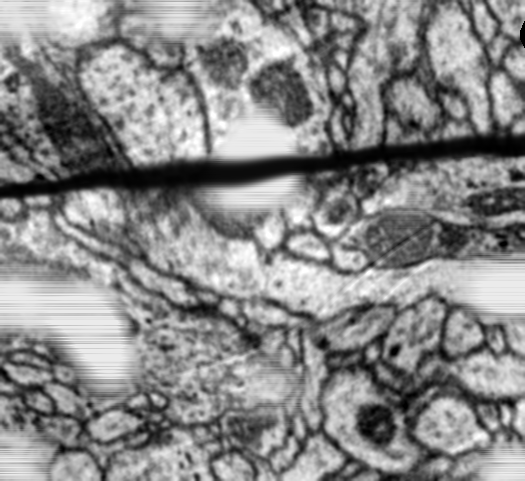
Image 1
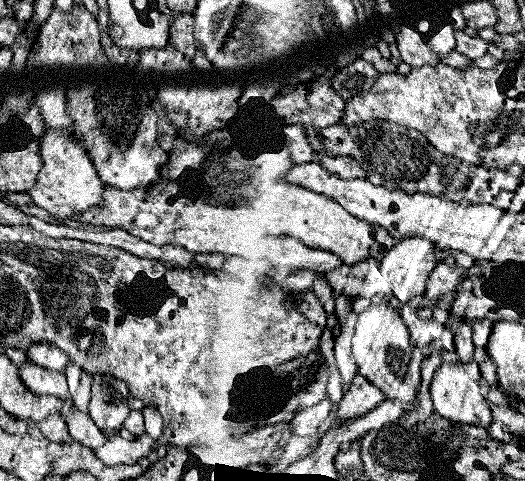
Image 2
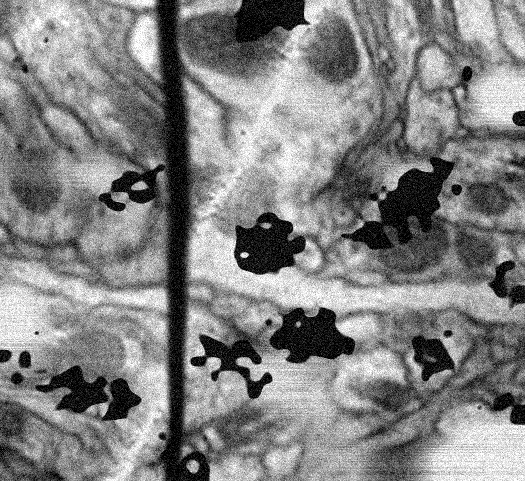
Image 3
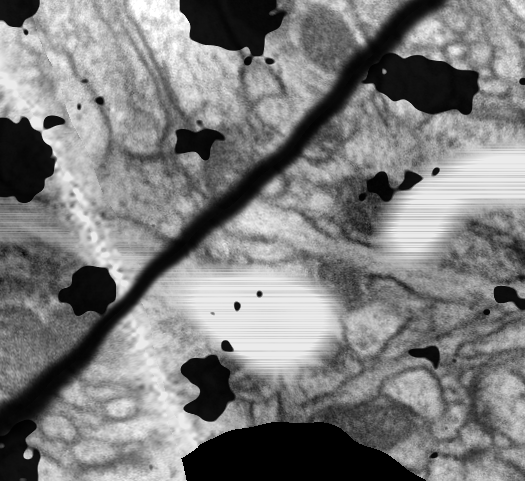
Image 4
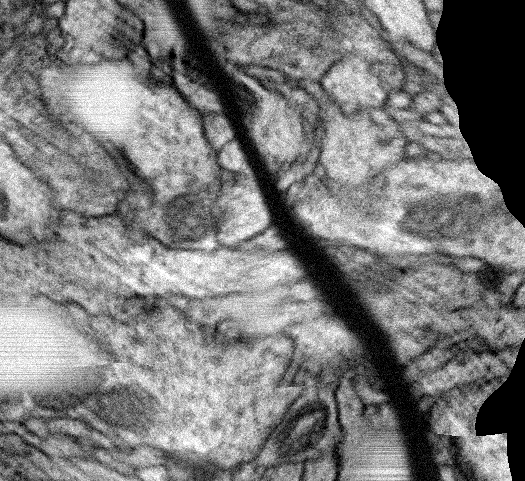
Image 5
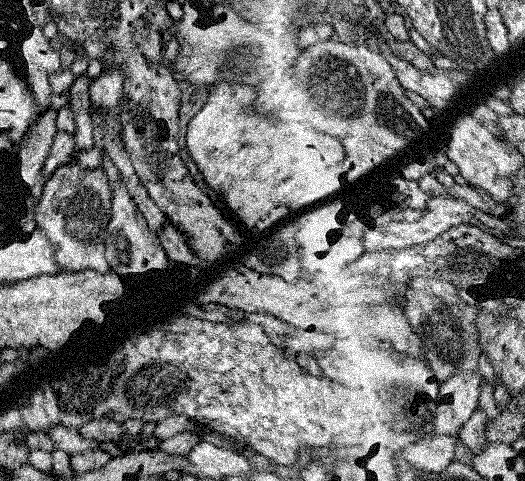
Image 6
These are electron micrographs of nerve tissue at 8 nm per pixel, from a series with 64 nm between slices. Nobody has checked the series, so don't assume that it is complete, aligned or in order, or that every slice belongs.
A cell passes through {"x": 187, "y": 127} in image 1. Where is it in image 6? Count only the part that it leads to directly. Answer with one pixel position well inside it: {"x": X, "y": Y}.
{"x": 259, "y": 166}

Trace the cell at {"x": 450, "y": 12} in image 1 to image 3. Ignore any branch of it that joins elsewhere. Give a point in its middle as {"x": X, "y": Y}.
{"x": 476, "y": 26}

